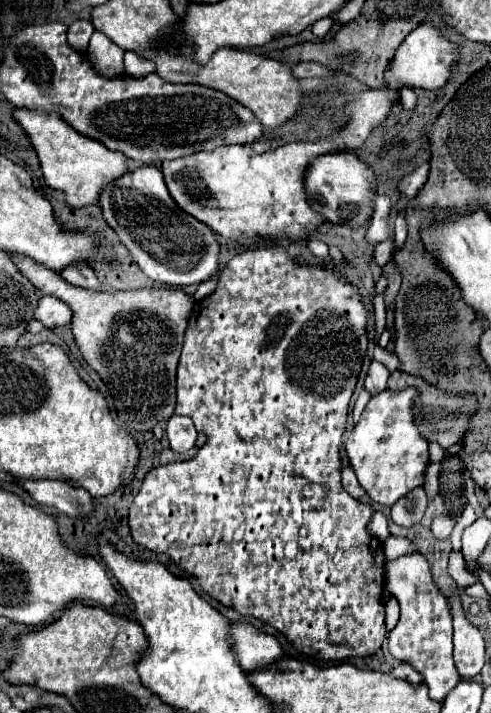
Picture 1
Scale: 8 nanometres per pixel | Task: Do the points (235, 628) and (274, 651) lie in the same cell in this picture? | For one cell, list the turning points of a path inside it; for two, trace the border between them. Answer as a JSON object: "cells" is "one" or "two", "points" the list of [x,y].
{"cells":"one","points":[[269,652]]}

